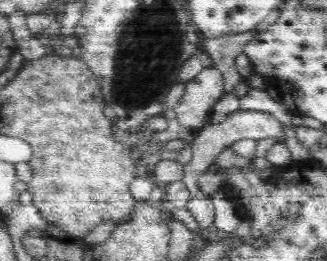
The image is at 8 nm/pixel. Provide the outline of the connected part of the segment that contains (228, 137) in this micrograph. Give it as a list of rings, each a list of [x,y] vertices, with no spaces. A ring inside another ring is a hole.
[[[238,110],[229,114],[225,122],[221,124],[209,122],[201,131],[196,133],[196,138],[189,144],[193,153],[192,160],[184,166],[185,176],[183,176],[182,182],[187,186],[191,196],[202,195],[198,186],[199,176],[207,172],[209,167],[219,159],[219,156],[229,146],[232,146],[239,140],[251,139],[260,141],[268,138],[278,139],[283,134],[285,134],[283,124],[268,112]]]

